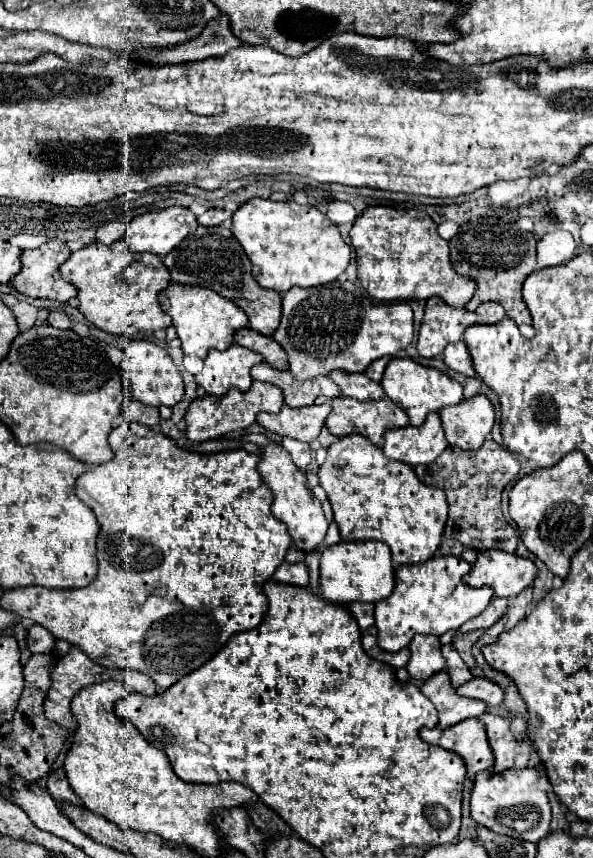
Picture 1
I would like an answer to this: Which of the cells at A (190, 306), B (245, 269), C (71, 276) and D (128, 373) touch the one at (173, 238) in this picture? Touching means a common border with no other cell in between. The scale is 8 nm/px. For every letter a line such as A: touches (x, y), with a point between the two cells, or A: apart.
A: apart
B: touches (181, 241)
C: touches (140, 252)
D: apart

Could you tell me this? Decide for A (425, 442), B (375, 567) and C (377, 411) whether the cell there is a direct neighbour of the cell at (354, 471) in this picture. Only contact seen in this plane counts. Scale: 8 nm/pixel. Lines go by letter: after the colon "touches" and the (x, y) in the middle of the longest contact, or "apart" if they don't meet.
A: touches (394, 460)
B: touches (376, 540)
C: touches (361, 435)

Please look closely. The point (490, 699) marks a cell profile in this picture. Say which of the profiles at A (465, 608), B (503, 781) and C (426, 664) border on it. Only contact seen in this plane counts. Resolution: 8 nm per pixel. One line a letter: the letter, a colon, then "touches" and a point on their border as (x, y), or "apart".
A: apart
B: apart
C: apart

